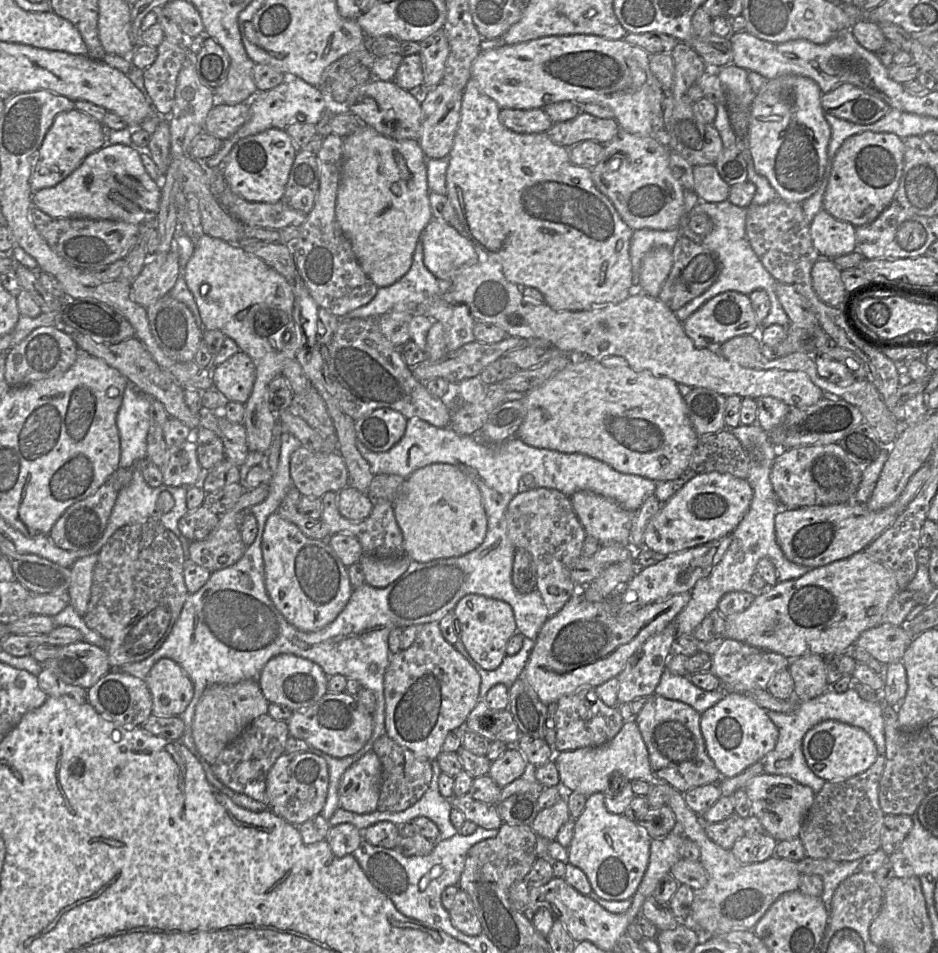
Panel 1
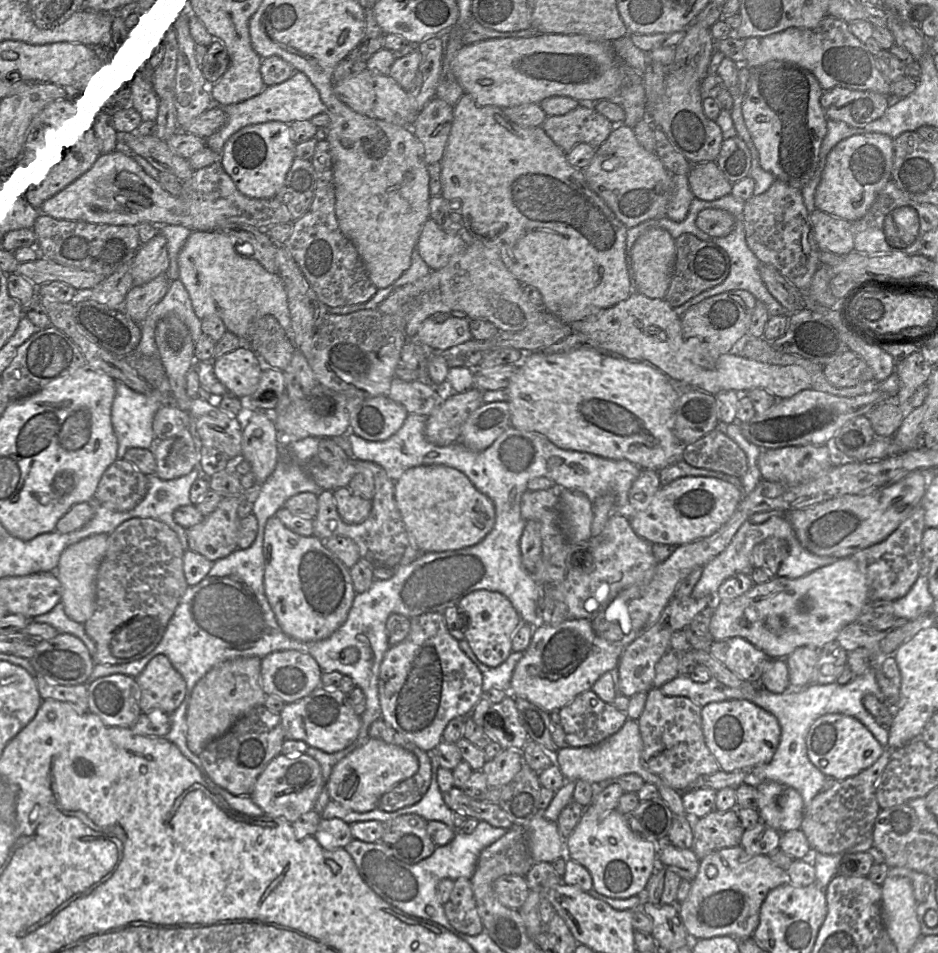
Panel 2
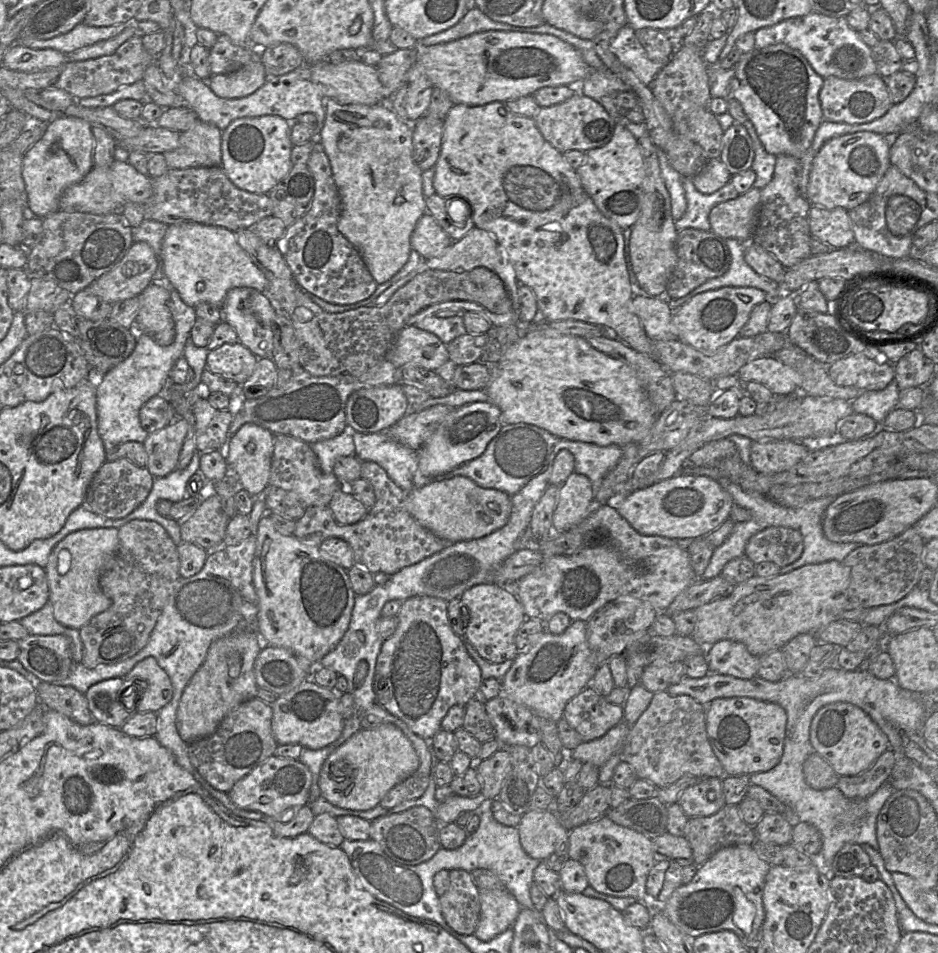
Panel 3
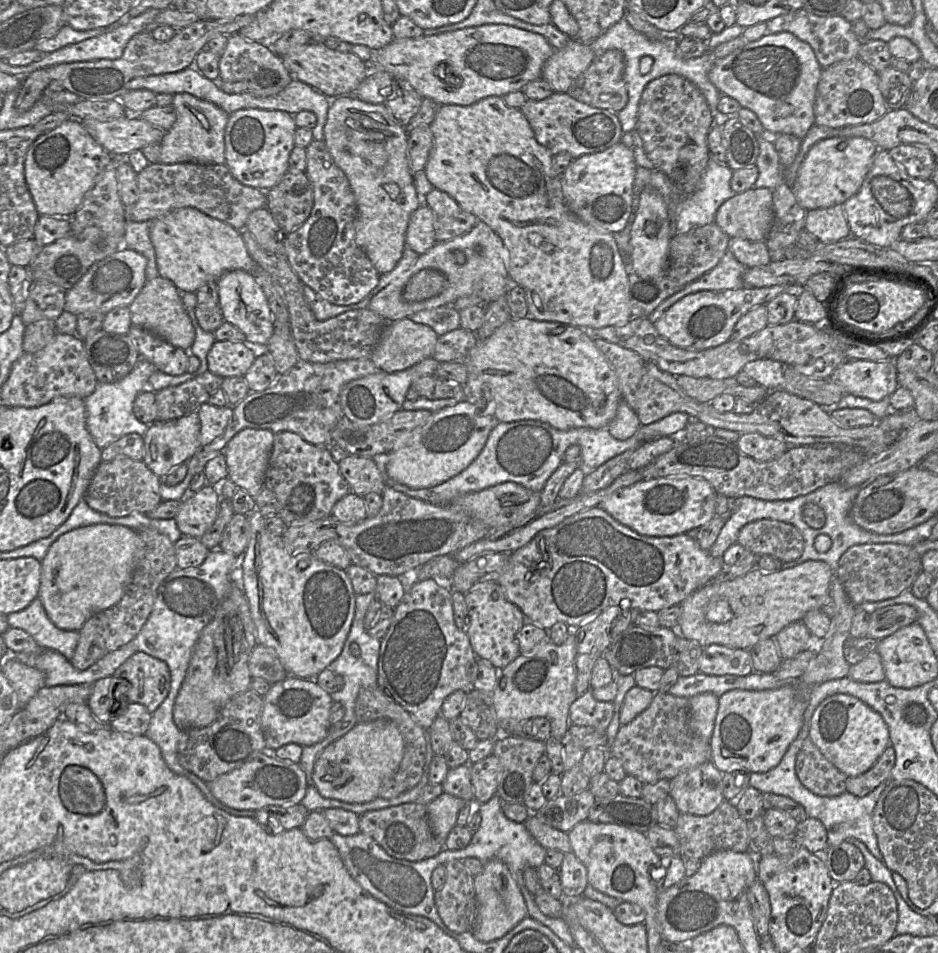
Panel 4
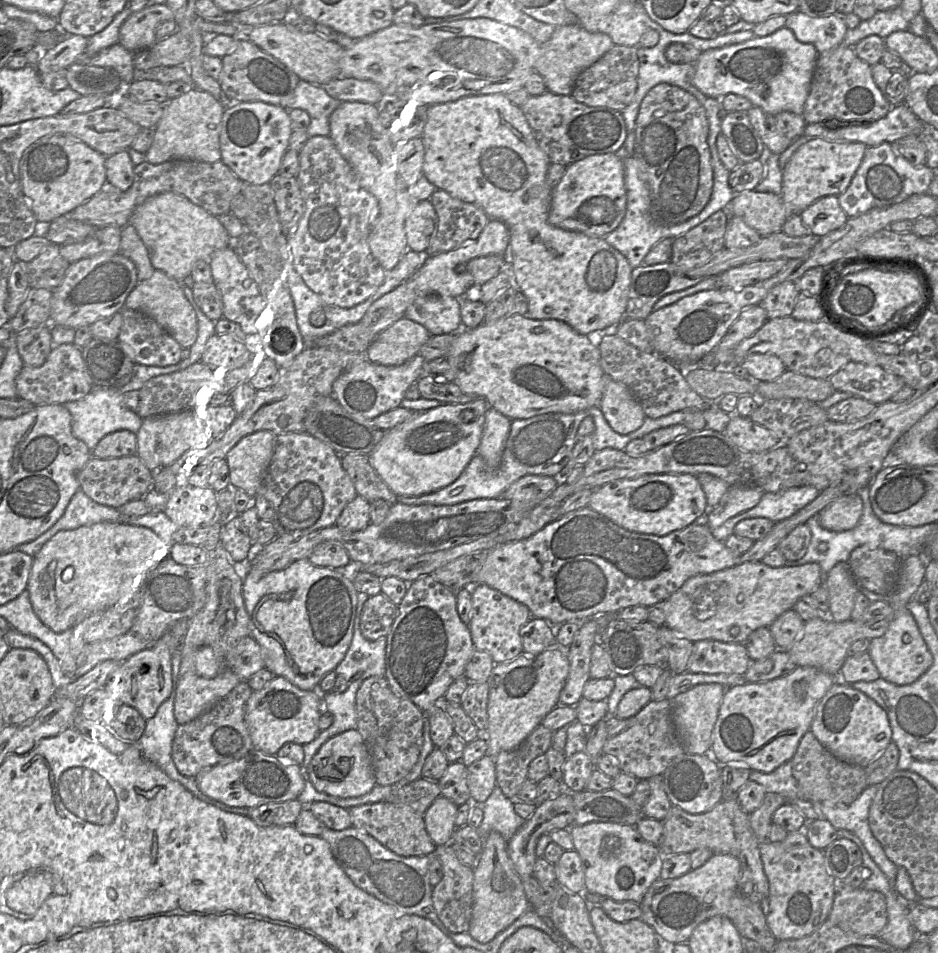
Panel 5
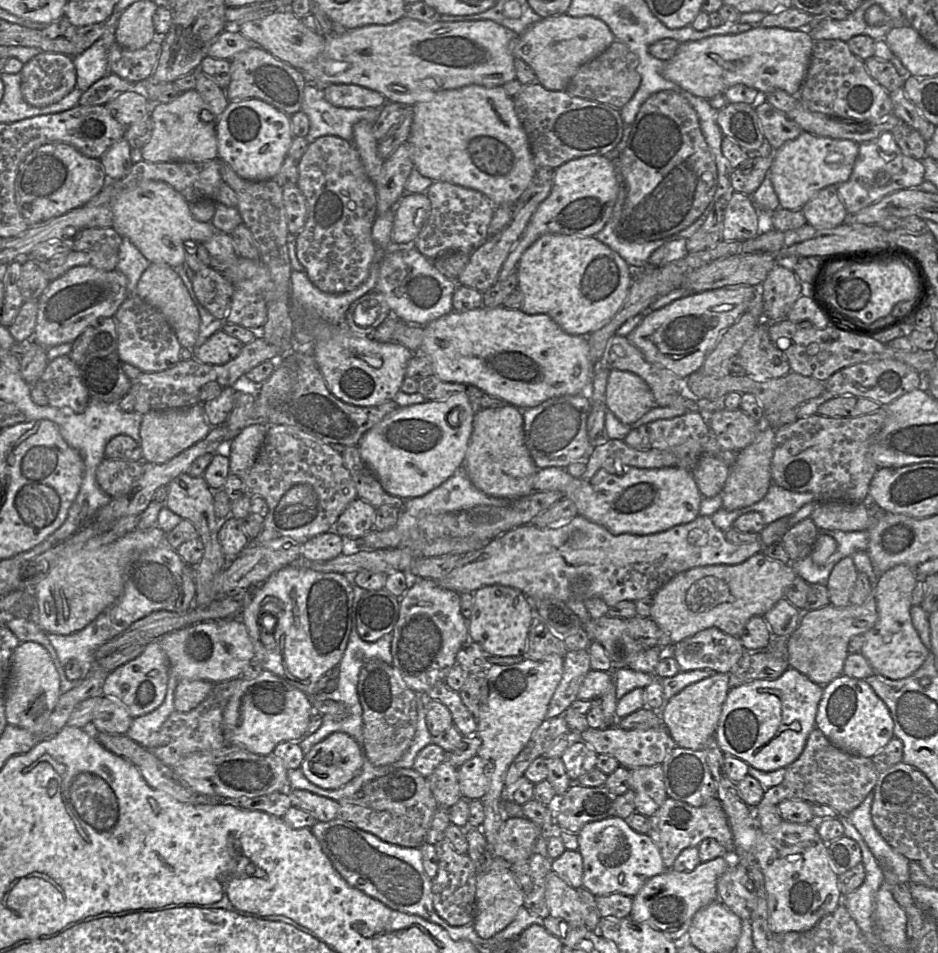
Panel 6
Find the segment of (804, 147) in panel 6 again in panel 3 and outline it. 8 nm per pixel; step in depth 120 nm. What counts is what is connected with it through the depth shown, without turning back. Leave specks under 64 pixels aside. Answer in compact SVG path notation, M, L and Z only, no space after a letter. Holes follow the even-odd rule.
M860 131L832 138L821 147L813 159L806 198L812 206L828 210L842 207L850 211L869 199L890 166L890 138L886 136Z

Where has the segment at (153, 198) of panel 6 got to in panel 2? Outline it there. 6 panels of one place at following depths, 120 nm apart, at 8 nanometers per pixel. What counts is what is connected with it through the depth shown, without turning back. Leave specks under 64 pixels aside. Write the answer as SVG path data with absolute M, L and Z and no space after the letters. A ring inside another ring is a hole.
M193 231L178 255L179 279L189 293L193 310L202 320L210 316L222 319L226 329L249 346L249 328L253 322L266 315L277 319L287 334L291 333L290 312L284 282L279 274L268 272L256 259L240 255L235 248L239 241L219 231Z

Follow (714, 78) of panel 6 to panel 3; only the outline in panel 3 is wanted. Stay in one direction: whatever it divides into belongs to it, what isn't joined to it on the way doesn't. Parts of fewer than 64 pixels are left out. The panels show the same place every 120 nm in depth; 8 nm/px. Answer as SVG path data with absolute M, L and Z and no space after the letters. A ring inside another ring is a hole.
M783 43L761 49L754 48L741 54L734 70L735 74L730 83L730 96L742 105L765 150L775 156L784 154L800 160L811 146L815 133L823 121L819 93L824 78L815 72L799 51Z

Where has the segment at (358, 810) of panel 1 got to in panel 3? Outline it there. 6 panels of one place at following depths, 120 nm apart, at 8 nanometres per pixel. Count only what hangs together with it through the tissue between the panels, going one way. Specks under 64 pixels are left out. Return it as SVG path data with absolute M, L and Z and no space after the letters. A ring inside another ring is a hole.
M394 724L360 729L325 760L319 775L321 796L331 804L351 810L371 810L386 794L419 767L419 757L405 734Z

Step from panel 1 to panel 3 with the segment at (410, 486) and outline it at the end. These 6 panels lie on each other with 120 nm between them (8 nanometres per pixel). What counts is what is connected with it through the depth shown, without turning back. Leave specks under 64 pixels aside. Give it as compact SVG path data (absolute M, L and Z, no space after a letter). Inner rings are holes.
M455 476L406 492L406 509L421 526L452 544L482 538L501 529L509 520L512 503L505 492L482 488L468 477Z

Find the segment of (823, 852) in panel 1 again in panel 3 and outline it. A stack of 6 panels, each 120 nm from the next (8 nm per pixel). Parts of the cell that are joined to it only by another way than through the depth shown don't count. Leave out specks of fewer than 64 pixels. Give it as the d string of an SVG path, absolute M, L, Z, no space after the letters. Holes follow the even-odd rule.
M888 749L866 772L858 776L839 777L836 787L849 799L865 800L888 782L895 762L896 754Z

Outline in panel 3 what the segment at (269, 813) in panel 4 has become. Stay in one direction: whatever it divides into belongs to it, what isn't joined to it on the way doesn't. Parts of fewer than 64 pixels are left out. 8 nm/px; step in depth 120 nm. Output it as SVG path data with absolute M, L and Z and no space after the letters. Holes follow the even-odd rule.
M308 805L296 810L287 810L279 820L264 816L276 835L285 838L295 838L296 836L308 832L314 820L314 813Z

